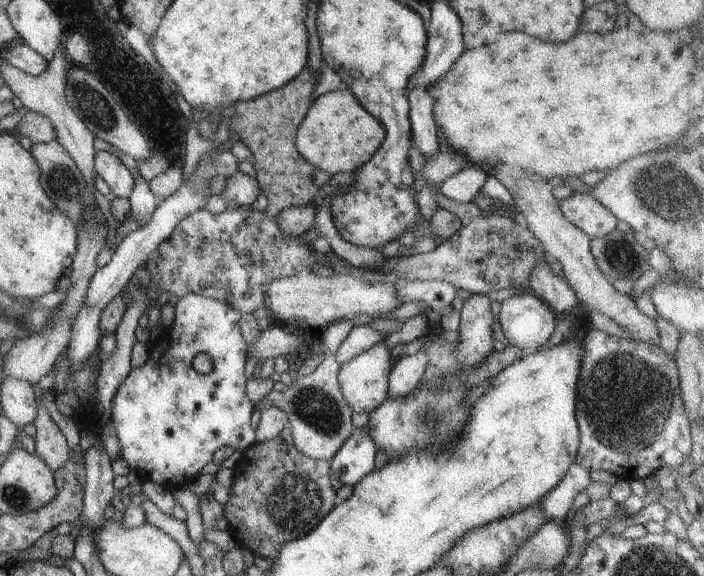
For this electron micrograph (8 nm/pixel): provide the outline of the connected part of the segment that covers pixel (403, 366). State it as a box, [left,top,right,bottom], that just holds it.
[388,349,428,398]

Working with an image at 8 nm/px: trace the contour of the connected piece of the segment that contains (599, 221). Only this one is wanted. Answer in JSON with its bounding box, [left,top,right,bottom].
[558,192,618,237]

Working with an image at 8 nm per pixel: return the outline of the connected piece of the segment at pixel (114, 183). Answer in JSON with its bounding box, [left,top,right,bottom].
[94,150,135,198]

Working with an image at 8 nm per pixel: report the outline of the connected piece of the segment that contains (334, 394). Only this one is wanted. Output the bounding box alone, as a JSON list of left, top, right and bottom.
[257,316,355,461]

